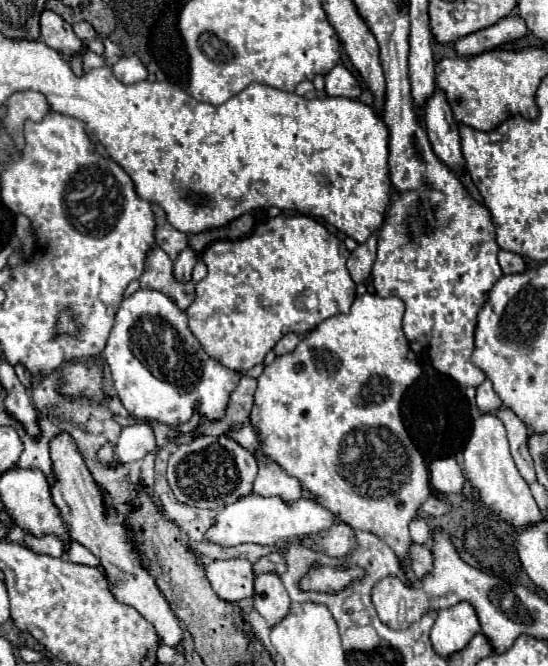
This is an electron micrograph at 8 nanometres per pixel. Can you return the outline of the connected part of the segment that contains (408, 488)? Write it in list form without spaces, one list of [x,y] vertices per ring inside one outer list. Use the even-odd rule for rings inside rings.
[[[378,294],[356,296],[350,314],[338,314],[338,318],[332,316],[332,318],[320,322],[306,338],[300,340],[300,344],[292,352],[274,358],[274,362],[264,368],[262,376],[258,378],[258,388],[256,388],[256,394],[254,394],[254,408],[252,408],[250,418],[252,418],[252,426],[258,430],[258,438],[260,438],[258,450],[260,450],[262,456],[276,462],[288,476],[298,478],[302,488],[306,488],[314,496],[314,502],[320,504],[322,508],[338,514],[342,522],[350,524],[354,530],[372,532],[378,538],[382,538],[386,544],[390,544],[392,550],[396,552],[400,564],[410,570],[408,552],[410,552],[410,546],[412,546],[412,538],[408,534],[408,524],[414,518],[414,514],[418,512],[420,504],[424,504],[424,500],[432,494],[432,490],[430,490],[430,484],[428,484],[428,468],[426,468],[420,452],[412,444],[412,440],[410,440],[410,436],[408,436],[408,432],[402,424],[402,416],[400,416],[400,400],[402,400],[404,390],[422,374],[422,368],[416,362],[410,362],[406,358],[410,346],[408,346],[408,340],[402,332],[402,314],[404,314],[404,302],[396,296],[390,296],[390,298],[382,298]]]

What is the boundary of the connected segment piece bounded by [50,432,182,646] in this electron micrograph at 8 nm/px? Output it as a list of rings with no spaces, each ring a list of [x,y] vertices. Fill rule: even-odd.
[[[60,432],[50,440],[50,458],[52,458],[52,474],[54,474],[54,484],[52,484],[52,500],[56,508],[60,510],[64,522],[70,526],[70,536],[72,540],[80,542],[86,546],[94,556],[100,558],[100,564],[112,584],[112,594],[124,602],[134,606],[146,620],[150,620],[158,634],[160,640],[168,646],[178,646],[182,640],[182,628],[178,624],[178,618],[170,610],[166,598],[160,594],[156,588],[152,576],[148,570],[142,568],[140,558],[136,554],[136,546],[128,542],[126,530],[122,524],[108,524],[106,514],[104,514],[104,494],[100,486],[92,480],[92,474],[82,458],[82,454],[76,448],[74,438],[68,432]]]

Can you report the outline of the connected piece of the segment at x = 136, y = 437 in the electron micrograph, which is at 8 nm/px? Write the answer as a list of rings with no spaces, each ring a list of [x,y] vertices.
[[[138,422],[132,426],[126,426],[118,438],[118,444],[106,444],[100,452],[98,458],[108,464],[114,460],[114,454],[118,456],[120,462],[134,462],[144,458],[146,452],[156,448],[156,436],[150,426],[150,422]]]

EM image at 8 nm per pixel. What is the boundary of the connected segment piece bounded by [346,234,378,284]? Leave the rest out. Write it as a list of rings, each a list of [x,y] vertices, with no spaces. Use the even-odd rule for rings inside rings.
[[[372,234],[364,244],[360,244],[348,258],[346,268],[356,284],[366,282],[370,278],[372,264],[376,260],[376,250],[378,250],[378,236]]]

